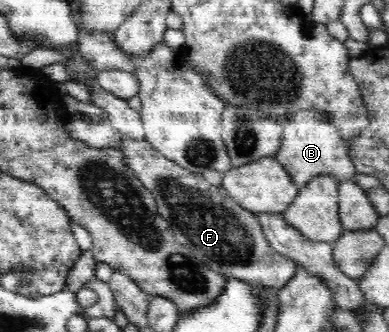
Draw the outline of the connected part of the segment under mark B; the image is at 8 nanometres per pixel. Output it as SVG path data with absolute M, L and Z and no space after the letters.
M304 109L292 114L286 124L283 125L283 139L279 149L275 159L288 171L288 175L292 177L292 180L298 186L303 186L303 184L318 175L332 175L336 181L344 182L354 178L356 174L355 166L347 152L346 143L344 143L344 139L340 138L338 127L332 125L332 121L328 121L322 111Z

